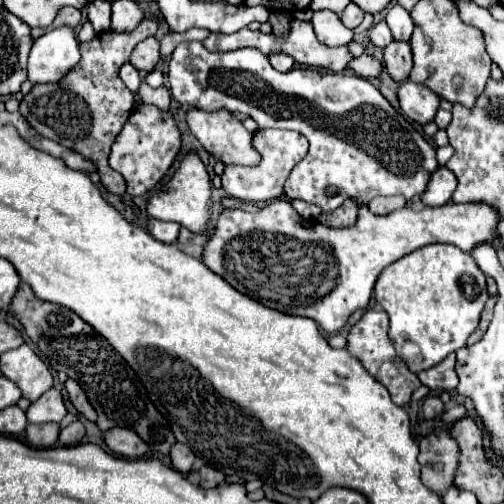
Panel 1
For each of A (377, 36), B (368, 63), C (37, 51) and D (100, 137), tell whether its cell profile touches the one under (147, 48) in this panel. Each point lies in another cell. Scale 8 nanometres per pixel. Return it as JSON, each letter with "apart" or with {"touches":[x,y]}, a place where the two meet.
{"A":"apart","B":"apart","C":"apart","D":{"touches":[139,42]}}

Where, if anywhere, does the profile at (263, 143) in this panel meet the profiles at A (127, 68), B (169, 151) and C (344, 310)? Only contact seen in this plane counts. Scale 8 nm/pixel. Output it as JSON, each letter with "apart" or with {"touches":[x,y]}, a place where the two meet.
{"A":"apart","B":"apart","C":{"touches":[269,200]}}

